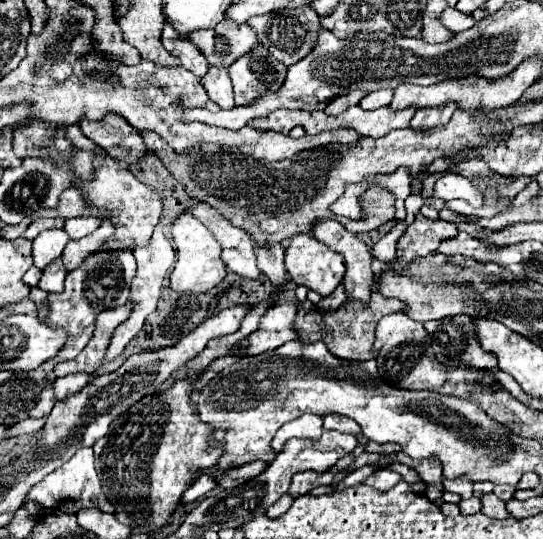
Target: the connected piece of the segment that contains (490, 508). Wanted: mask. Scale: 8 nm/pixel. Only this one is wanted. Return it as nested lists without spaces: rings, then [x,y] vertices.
[[[493,493],[483,495],[481,497],[481,505],[483,505],[481,511],[485,515],[489,515],[489,517],[495,517],[495,519],[507,519],[509,517],[509,513],[505,509],[505,503],[497,495],[493,495]]]

